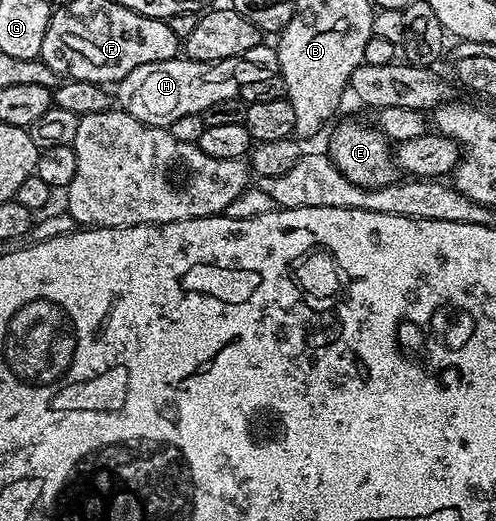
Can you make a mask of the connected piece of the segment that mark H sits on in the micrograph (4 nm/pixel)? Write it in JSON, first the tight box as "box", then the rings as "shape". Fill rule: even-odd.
{"box":[112,43,279,127],"shape":[[[260,43],[242,57],[219,61],[191,61],[179,55],[167,61],[144,63],[136,71],[128,71],[124,79],[113,86],[112,97],[117,108],[132,115],[141,125],[168,127],[184,115],[201,115],[216,103],[233,101],[244,83],[272,79],[279,72],[278,59],[273,44]]]}

